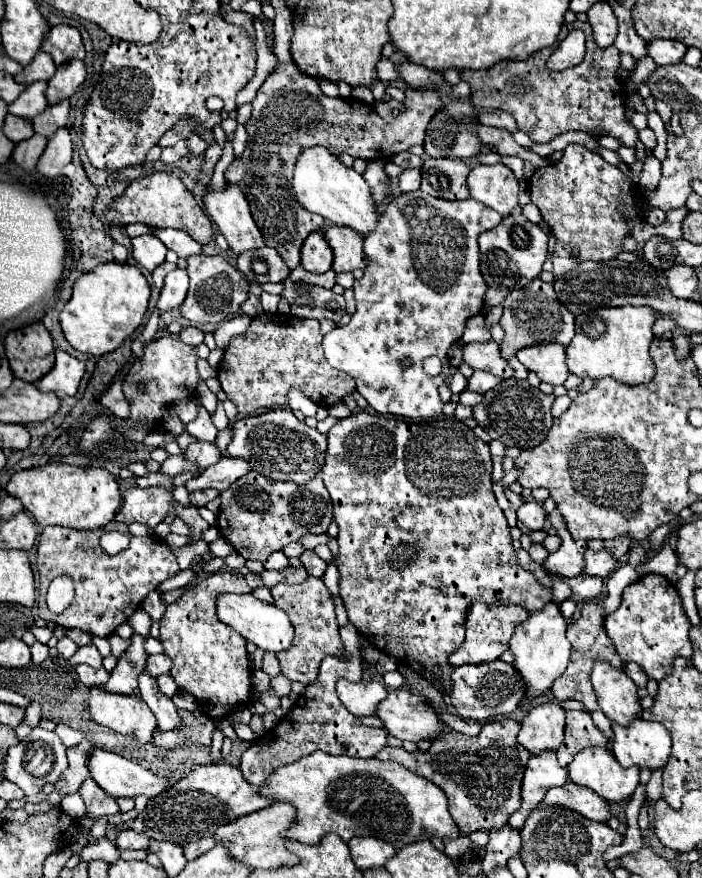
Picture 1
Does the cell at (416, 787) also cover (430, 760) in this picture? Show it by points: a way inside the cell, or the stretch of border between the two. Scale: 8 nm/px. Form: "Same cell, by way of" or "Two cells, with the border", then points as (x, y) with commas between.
Two cells, with the border (398, 763), (405, 767), (405, 769), (420, 775), (423, 779), (431, 781), (431, 783), (443, 789), (445, 793)

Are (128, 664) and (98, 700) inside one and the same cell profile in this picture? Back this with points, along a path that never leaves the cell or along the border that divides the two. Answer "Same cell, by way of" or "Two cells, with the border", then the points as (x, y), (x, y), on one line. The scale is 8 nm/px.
Two cells, with the border (100, 686), (100, 690), (106, 691), (107, 693), (114, 693), (119, 695), (138, 694)

